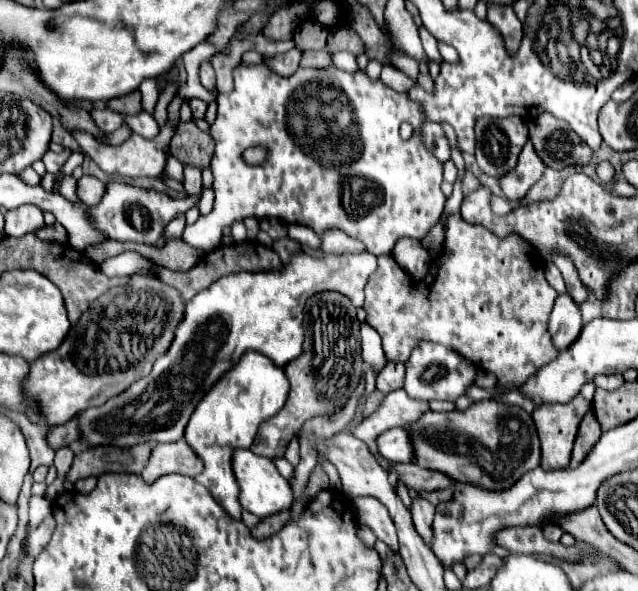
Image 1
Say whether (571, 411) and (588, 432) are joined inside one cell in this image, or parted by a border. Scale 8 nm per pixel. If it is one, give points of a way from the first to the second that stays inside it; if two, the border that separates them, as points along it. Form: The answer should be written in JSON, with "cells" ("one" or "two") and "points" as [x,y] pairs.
{"cells":"two","points":[[569,467],[573,445],[578,433],[579,425],[581,424],[581,421],[584,419],[584,416],[589,411],[592,410]]}

